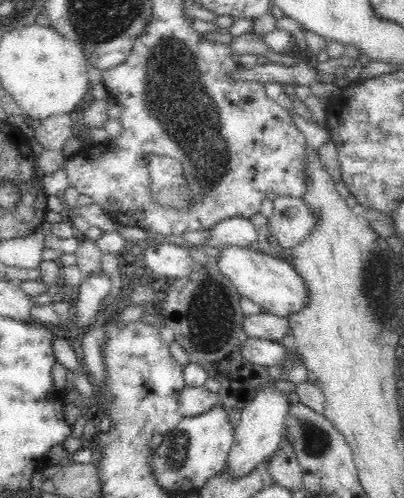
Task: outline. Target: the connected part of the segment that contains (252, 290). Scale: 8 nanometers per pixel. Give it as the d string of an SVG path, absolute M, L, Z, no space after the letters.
M227 244L216 248L218 249L216 265L220 269L220 274L232 281L240 295L252 300L254 304L275 316L287 318L305 308L307 292L304 281L294 271L286 255L272 257L261 253L256 247L240 248Z

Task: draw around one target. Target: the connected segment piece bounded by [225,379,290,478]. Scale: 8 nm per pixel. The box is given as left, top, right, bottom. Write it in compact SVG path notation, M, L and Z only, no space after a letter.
M269 380L266 385L254 392L252 400L241 410L240 422L234 429L234 446L227 458L227 469L234 478L240 478L256 468L256 464L266 460L282 442L282 428L285 426L289 404L286 393L277 389L275 380Z

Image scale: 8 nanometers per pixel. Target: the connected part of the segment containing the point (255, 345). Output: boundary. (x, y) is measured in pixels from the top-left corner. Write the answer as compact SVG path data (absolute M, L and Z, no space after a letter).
M249 337L240 348L240 356L248 364L271 367L281 365L288 350L280 343L267 339Z

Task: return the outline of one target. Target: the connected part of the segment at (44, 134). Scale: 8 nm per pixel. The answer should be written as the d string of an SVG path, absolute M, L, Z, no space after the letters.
M60 113L48 116L35 128L35 138L44 149L62 151L65 142L73 135L74 118L71 114Z

